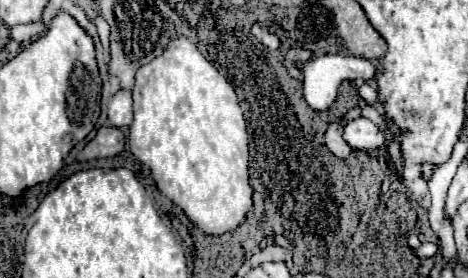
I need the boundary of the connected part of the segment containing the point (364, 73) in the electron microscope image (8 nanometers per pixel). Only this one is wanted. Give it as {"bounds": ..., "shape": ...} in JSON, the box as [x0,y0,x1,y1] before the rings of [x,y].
{"bounds":[302,54,378,110],"shape":[[[324,54],[308,60],[302,68],[302,74],[304,74],[304,100],[314,110],[326,110],[334,102],[338,84],[342,80],[364,78],[368,82],[378,74],[378,68],[366,58]]]}

